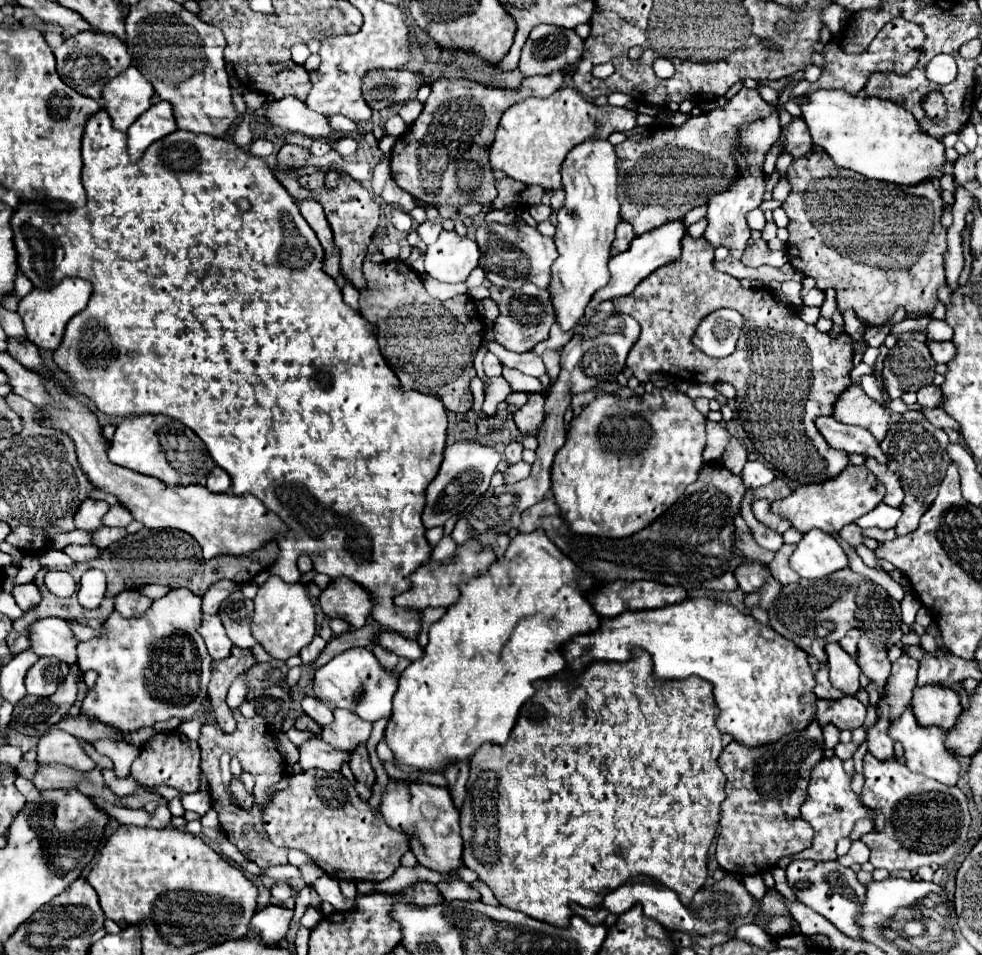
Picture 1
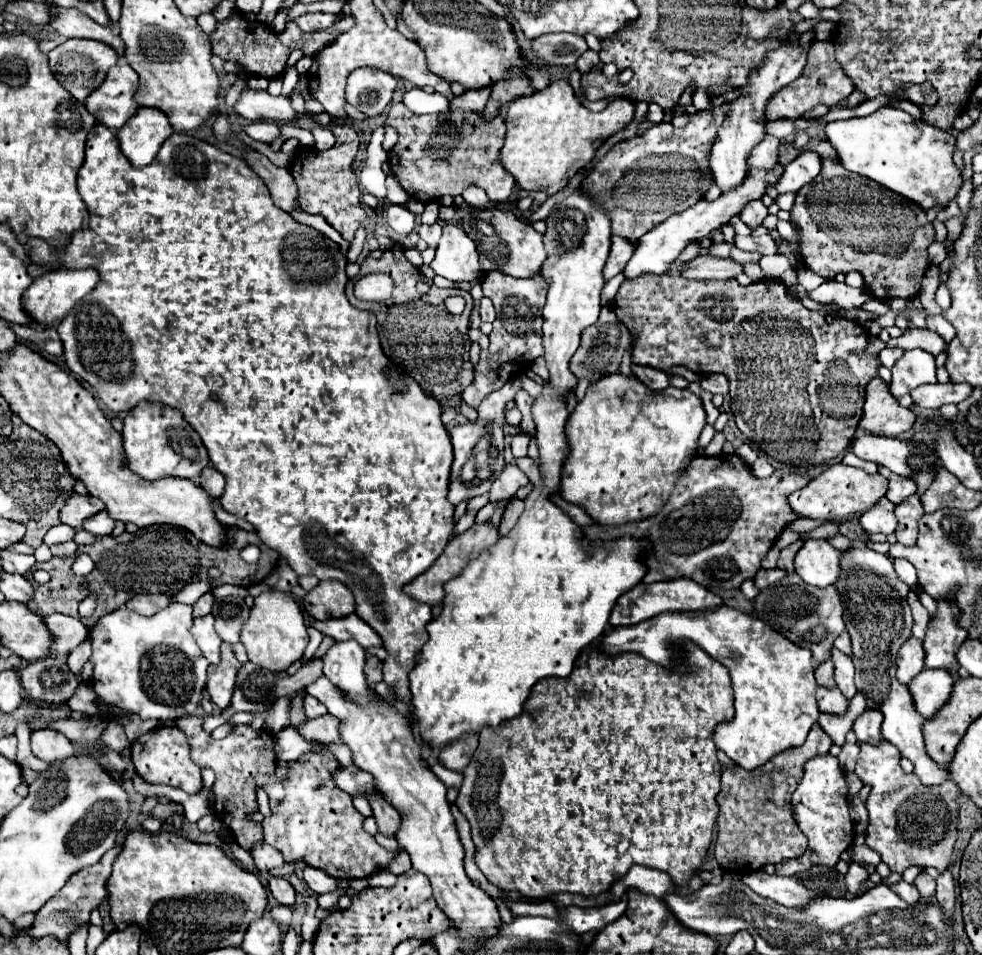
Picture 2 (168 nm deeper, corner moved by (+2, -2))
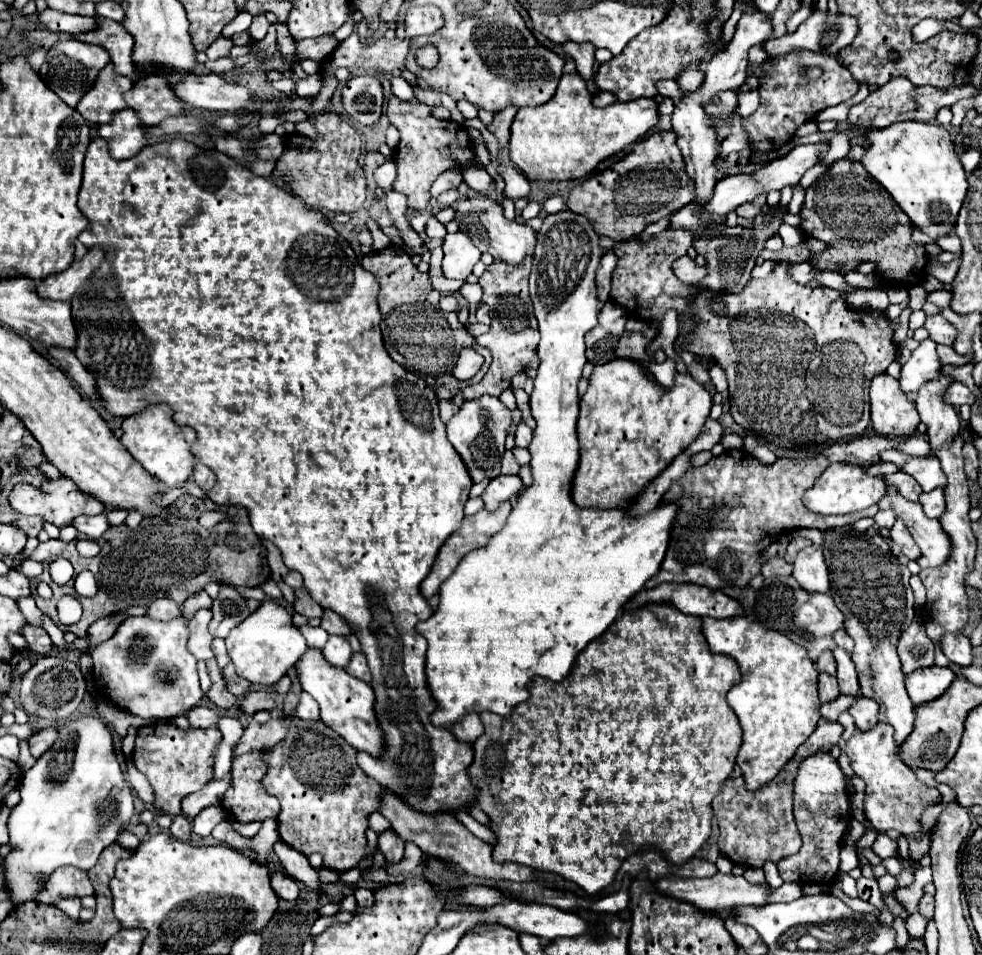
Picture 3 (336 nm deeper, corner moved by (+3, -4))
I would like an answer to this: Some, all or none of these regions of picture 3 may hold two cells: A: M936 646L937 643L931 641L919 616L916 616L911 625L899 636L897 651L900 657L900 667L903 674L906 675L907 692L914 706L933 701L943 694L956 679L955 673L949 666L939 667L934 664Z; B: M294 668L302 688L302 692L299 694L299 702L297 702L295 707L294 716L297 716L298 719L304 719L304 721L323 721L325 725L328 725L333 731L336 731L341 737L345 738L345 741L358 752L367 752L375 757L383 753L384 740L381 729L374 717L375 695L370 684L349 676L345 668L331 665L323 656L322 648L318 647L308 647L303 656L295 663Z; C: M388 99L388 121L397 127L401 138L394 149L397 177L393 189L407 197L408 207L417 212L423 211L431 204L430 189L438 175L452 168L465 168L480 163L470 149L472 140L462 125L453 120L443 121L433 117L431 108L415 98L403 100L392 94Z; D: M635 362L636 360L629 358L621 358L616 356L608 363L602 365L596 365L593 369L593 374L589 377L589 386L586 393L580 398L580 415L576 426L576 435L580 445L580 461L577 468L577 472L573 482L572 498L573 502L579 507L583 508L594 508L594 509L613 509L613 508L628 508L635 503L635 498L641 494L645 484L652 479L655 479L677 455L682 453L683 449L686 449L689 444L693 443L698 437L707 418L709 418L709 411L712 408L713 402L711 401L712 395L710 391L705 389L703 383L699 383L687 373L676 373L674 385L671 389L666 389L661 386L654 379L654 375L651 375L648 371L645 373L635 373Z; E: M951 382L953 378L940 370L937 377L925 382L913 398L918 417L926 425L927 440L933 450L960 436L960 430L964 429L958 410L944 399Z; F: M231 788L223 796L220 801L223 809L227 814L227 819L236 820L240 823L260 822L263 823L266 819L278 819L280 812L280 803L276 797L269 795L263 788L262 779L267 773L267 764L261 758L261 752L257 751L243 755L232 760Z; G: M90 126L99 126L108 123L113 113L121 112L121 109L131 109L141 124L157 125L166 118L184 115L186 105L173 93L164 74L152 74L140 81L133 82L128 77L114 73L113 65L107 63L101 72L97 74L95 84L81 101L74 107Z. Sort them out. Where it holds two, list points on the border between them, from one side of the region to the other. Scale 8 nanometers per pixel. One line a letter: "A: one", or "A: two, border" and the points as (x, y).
A: two, border (934, 664), (922, 666), (906, 675)
B: two, border (302, 691), (304, 690), (317, 703), (320, 719)
C: one
D: one
E: one
F: one
G: two, border (134, 82), (123, 94), (127, 107)

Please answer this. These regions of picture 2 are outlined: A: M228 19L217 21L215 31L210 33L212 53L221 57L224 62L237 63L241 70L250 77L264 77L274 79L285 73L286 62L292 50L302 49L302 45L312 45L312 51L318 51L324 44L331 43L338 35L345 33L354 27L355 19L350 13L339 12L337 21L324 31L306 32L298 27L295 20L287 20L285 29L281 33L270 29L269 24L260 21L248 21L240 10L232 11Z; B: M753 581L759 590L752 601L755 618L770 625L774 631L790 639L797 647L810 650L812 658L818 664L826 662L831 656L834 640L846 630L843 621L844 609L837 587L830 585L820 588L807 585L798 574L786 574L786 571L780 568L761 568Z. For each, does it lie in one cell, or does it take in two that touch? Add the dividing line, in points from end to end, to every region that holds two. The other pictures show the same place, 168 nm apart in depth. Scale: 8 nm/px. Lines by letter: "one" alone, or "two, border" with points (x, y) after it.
A: one
B: two, border (787, 574), (772, 585), (759, 591)

